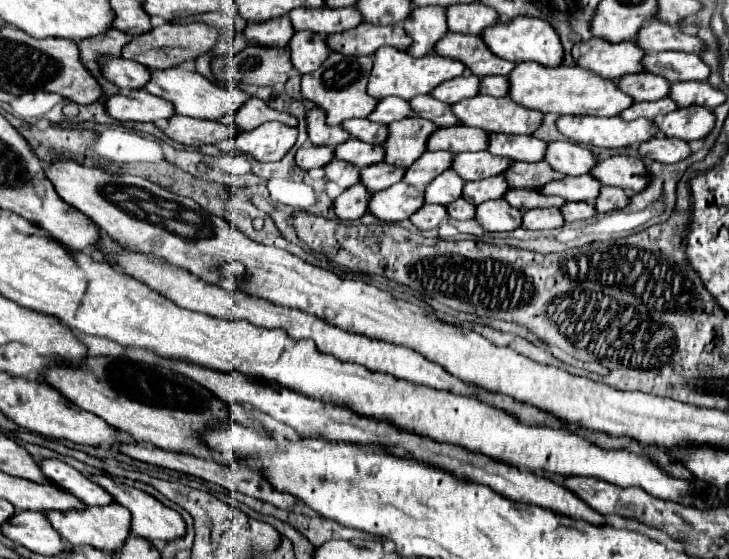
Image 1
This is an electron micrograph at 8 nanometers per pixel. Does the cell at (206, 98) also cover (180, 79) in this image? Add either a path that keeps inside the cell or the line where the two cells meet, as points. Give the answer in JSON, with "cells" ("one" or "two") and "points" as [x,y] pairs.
{"cells":"one","points":[[198,99]]}

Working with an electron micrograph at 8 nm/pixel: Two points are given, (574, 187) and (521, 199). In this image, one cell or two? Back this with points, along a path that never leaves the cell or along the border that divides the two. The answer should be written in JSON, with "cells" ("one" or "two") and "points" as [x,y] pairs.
{"cells":"two","points":[[540,189],[543,193],[547,194],[548,196],[561,196],[562,198],[565,198],[567,202]]}

